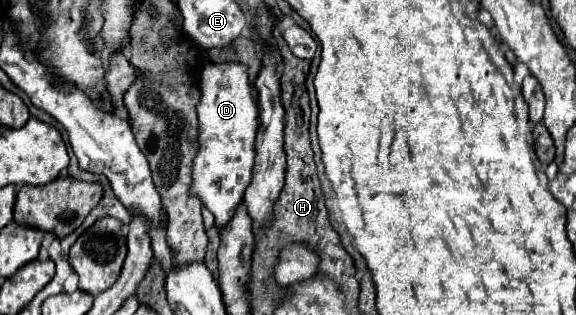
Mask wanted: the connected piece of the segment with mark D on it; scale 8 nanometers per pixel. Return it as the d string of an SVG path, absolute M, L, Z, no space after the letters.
M208 63L202 71L200 91L202 91L202 99L200 99L198 109L196 109L198 119L200 119L200 125L198 125L198 153L194 157L190 195L198 197L202 201L202 205L208 211L212 211L212 215L216 217L216 221L214 221L216 227L222 229L234 217L236 209L244 201L246 185L250 185L252 165L254 165L254 139L256 139L256 131L258 131L258 121L256 121L258 109L256 109L256 103L254 103L252 89L248 85L246 67L240 65L240 63L222 63L222 65Z

